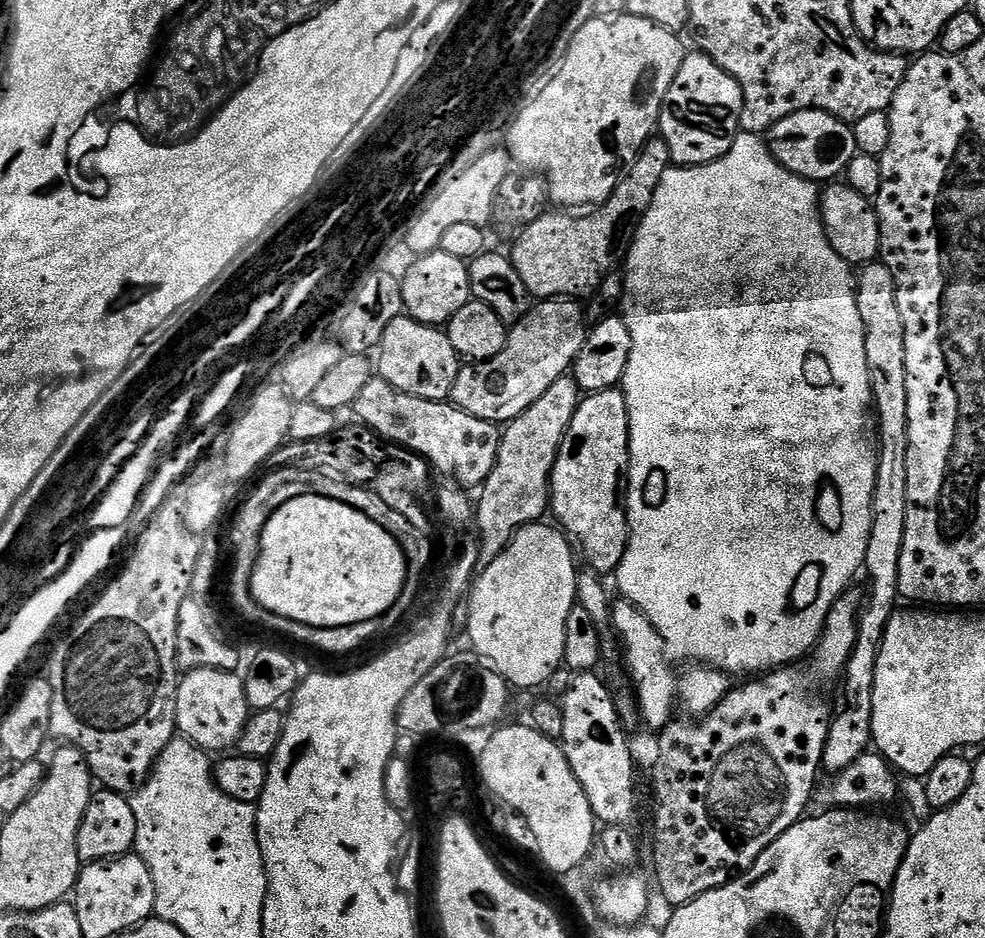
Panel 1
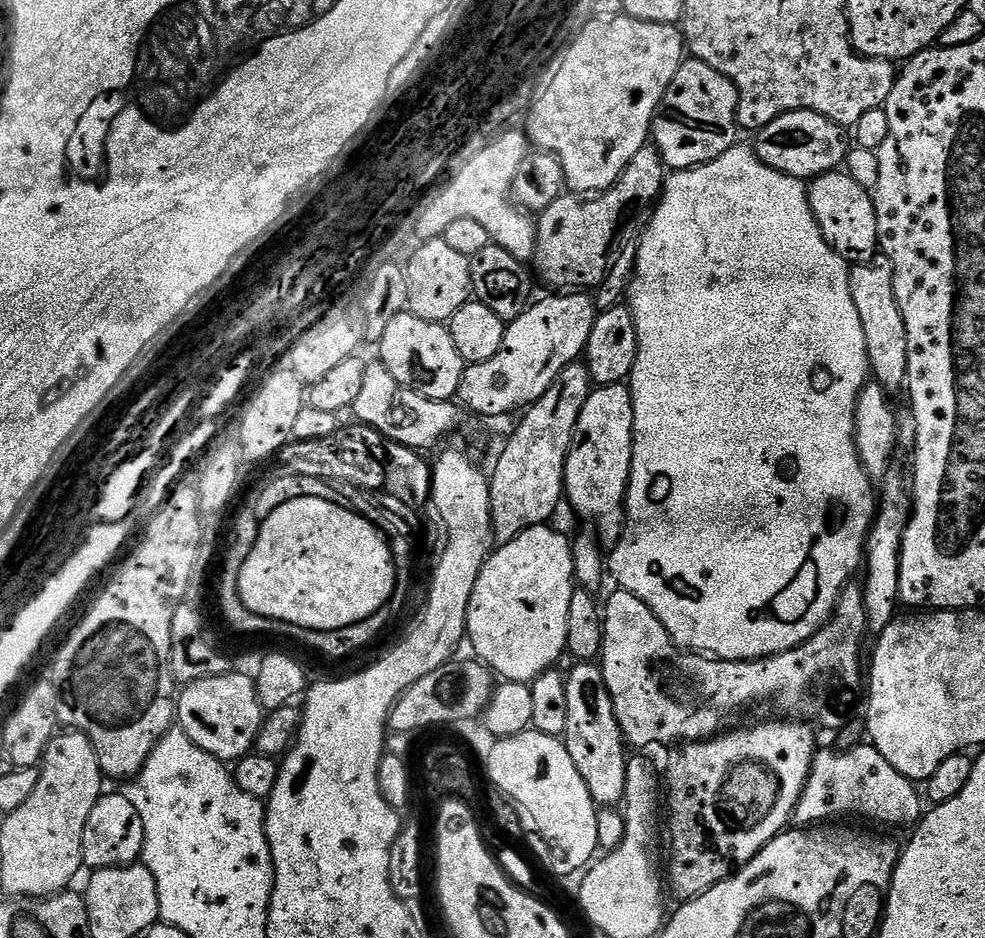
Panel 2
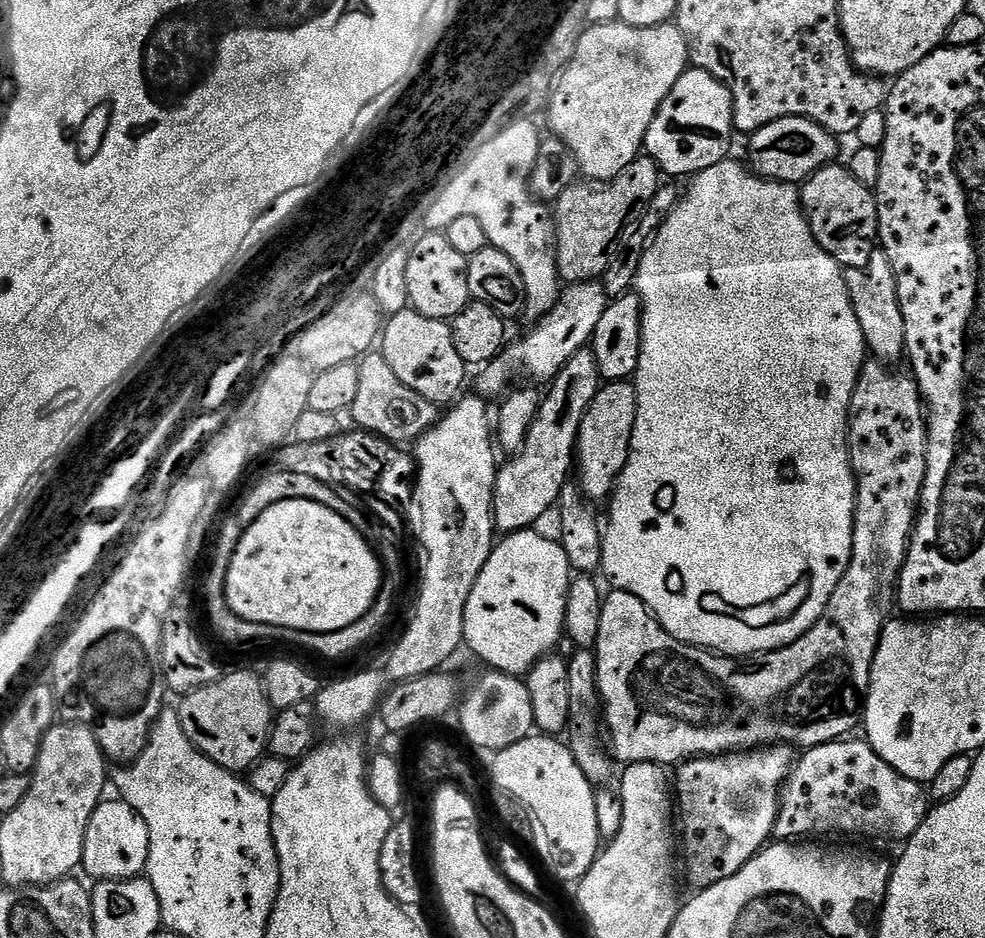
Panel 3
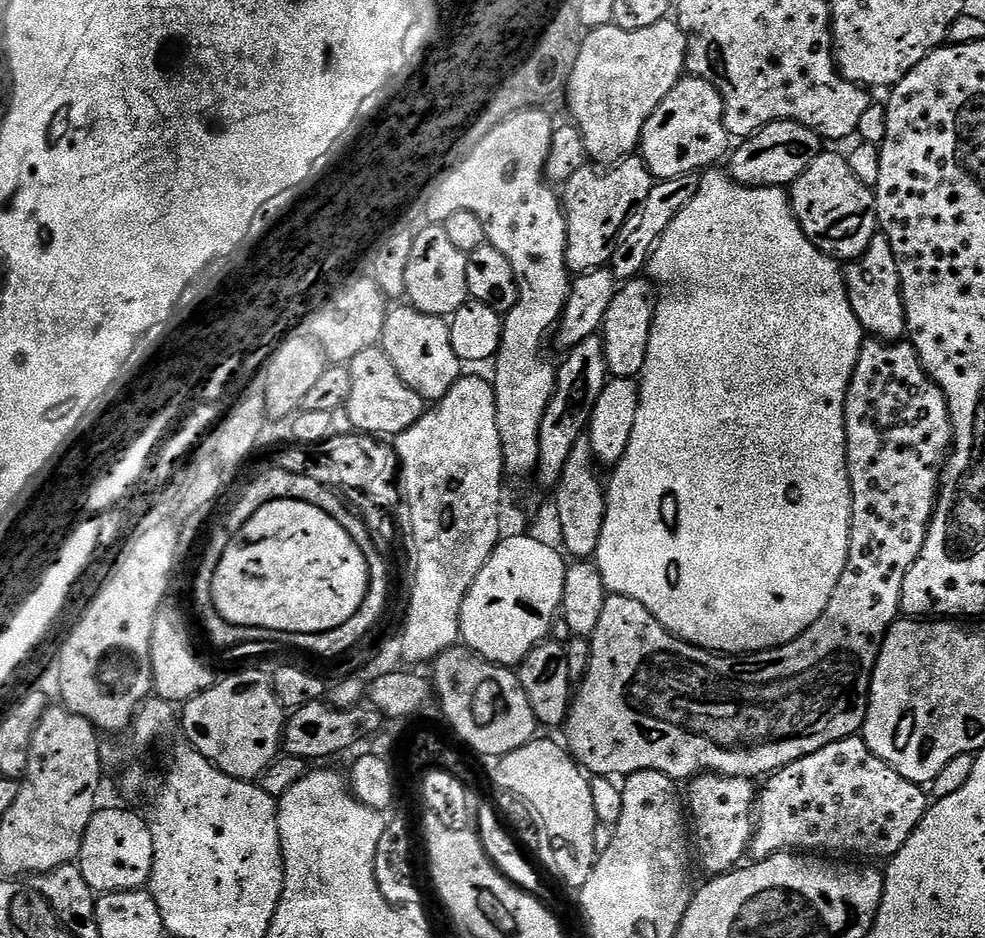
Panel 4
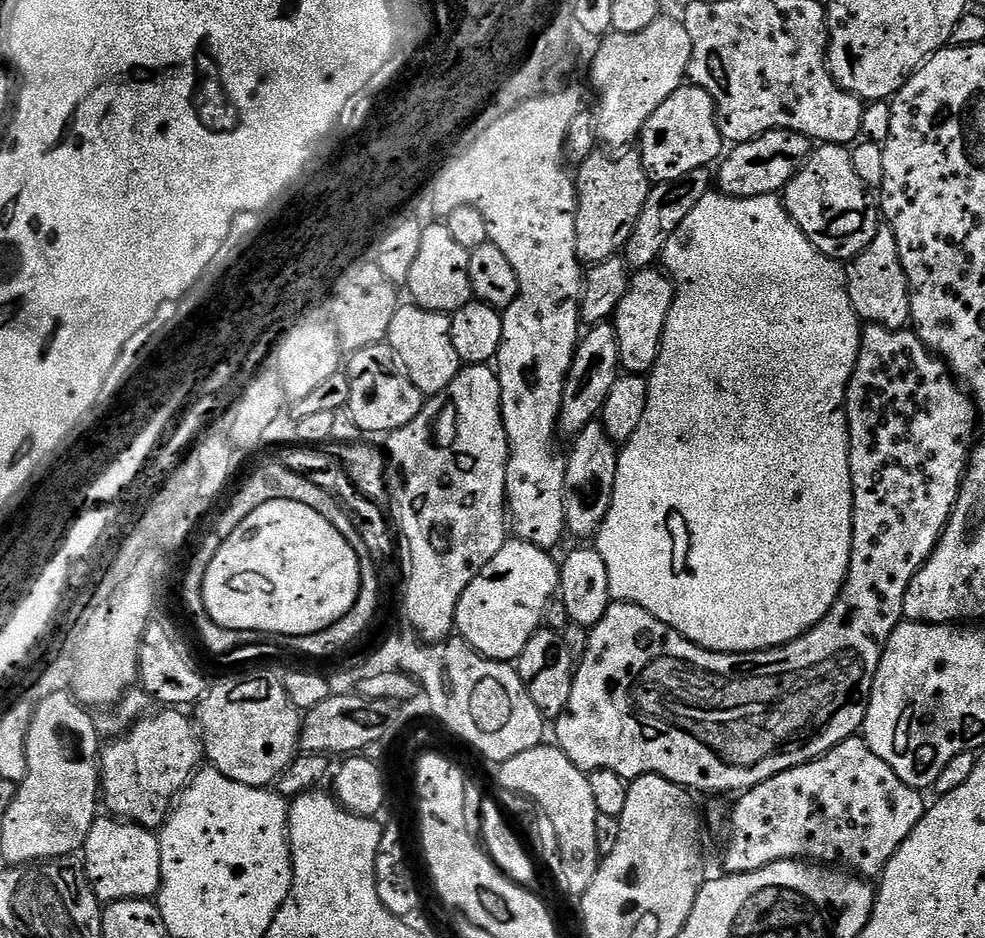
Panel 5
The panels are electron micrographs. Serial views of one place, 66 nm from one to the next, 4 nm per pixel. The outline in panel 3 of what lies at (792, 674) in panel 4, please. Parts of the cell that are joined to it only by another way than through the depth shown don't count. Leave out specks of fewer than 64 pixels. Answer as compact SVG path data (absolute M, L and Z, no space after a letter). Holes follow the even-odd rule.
M875 358L865 359L862 370L858 374L858 382L854 386L854 394L850 398L850 410L848 411L848 457L852 463L852 473L856 479L856 513L854 514L854 538L852 539L852 557L850 562L846 566L846 574L842 574L842 578L838 582L838 586L834 586L834 594L830 594L830 602L826 602L826 610L818 618L818 622L814 622L814 626L810 630L806 630L806 634L802 634L802 638L798 638L790 646L785 648L779 648L773 652L761 652L758 656L745 656L743 658L737 658L734 656L721 656L711 650L705 650L702 648L696 648L692 644L684 644L678 638L671 636L669 632L666 631L660 623L657 622L655 616L652 615L652 611L639 600L634 594L629 592L621 592L619 590L612 590L604 596L604 605L602 606L602 622L598 626L598 642L595 646L596 653L596 681L598 682L598 690L600 691L600 702L602 705L602 724L606 729L606 736L608 732L608 740L612 743L612 748L610 747L610 752L617 761L621 760L621 765L627 766L629 764L637 764L638 762L650 761L651 764L658 764L661 766L679 766L684 763L685 760L694 760L697 756L723 756L725 752L750 752L753 750L759 750L761 748L767 748L769 746L795 746L797 749L800 747L800 750L807 750L818 746L819 744L828 744L832 740L843 740L849 734L855 733L852 732L855 728L858 728L858 725L862 720L862 713L864 711L864 706L866 703L866 697L868 694L868 687L872 681L872 663L876 657L876 651L880 645L880 635L884 629L886 623L886 615L884 616L884 592L888 592L897 587L898 581L900 579L900 571L904 565L904 559L908 556L908 543L912 540L912 530L916 527L916 518L918 515L918 509L920 506L920 495L924 489L924 454L926 451L926 409L924 406L924 400L920 397L920 387L916 385L916 377L909 374L907 371L904 372L895 372L897 369L895 367L889 366L884 363L883 360L878 360Z

